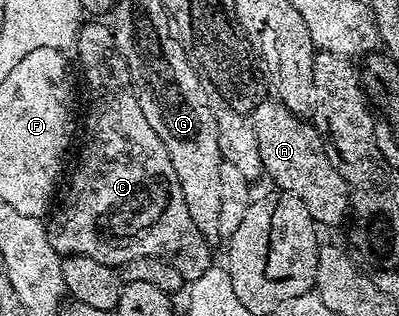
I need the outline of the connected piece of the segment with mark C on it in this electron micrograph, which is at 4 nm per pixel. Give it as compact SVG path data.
M96 19L89 21L92 21L89 25L88 22L81 24L80 33L76 37L74 46L74 54L76 53L77 59L80 60L80 69L84 72L84 89L88 92L88 110L85 111L84 117L82 113L84 146L80 149L80 158L76 161L76 170L72 173L72 182L68 185L68 194L65 195L64 202L61 205L59 202L47 218L50 247L54 247L54 251L61 255L86 255L90 259L98 259L98 263L117 267L122 267L130 259L157 257L166 263L170 263L170 267L174 267L174 271L178 271L178 275L182 275L185 282L191 283L194 279L198 279L198 275L202 275L207 269L213 268L212 253L208 250L211 249L210 243L202 235L202 231L198 231L198 227L194 227L194 219L190 219L190 211L186 211L186 199L182 199L182 183L178 183L178 175L174 175L174 163L170 163L170 155L166 151L162 139L158 139L158 134L152 130L150 123L146 123L146 115L142 115L142 107L138 107L136 96L132 93L132 80L128 74L126 59L114 43L111 28L107 24L99 25L96 22L99 20Z

